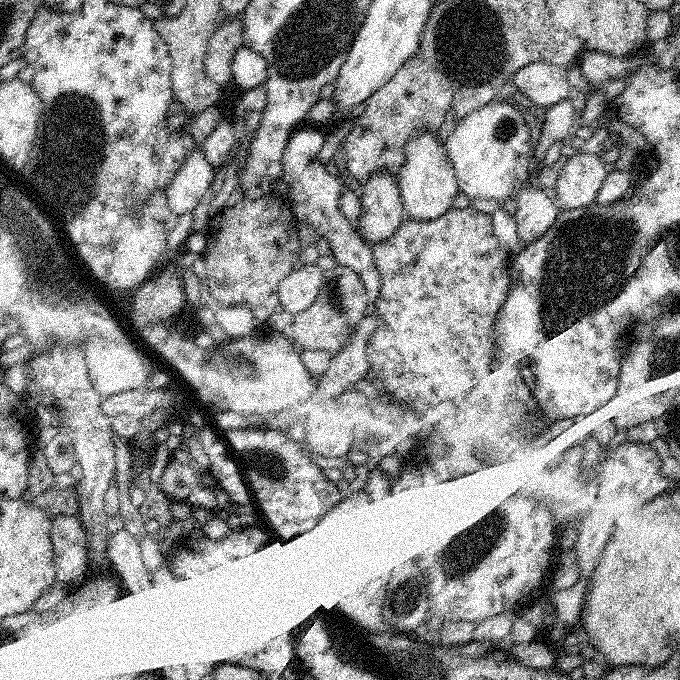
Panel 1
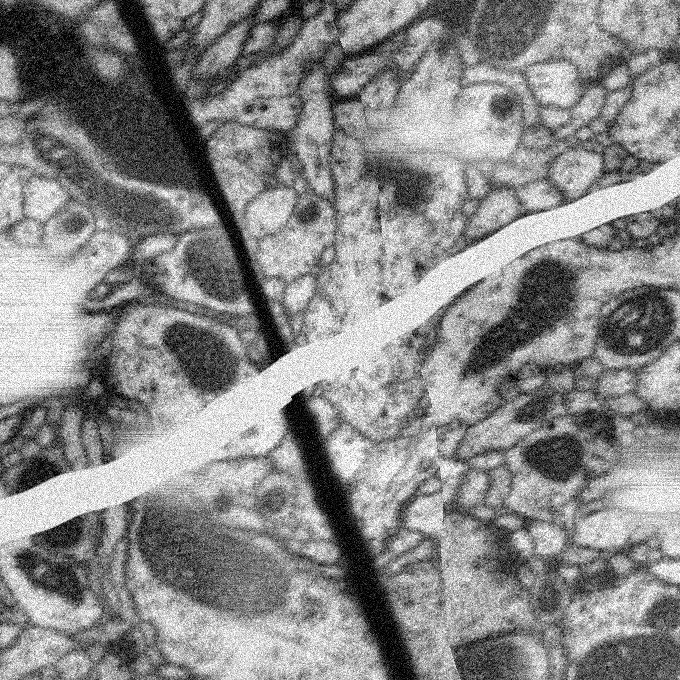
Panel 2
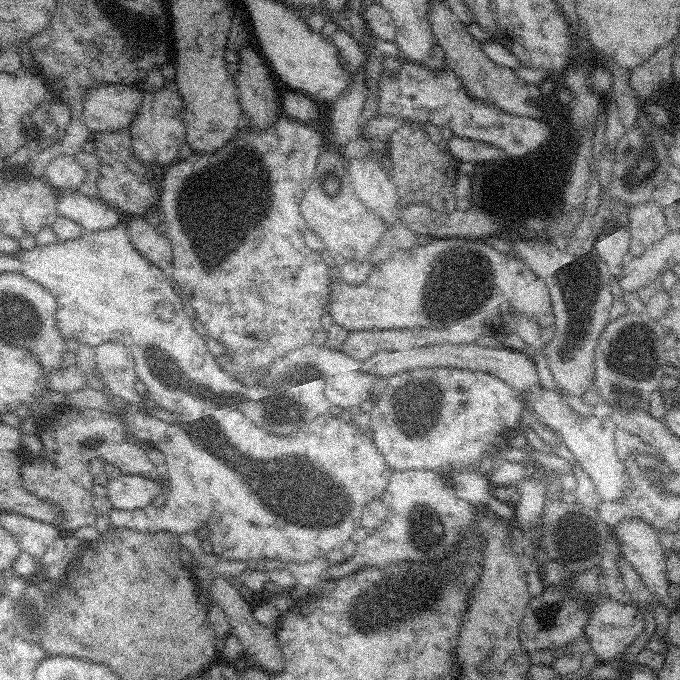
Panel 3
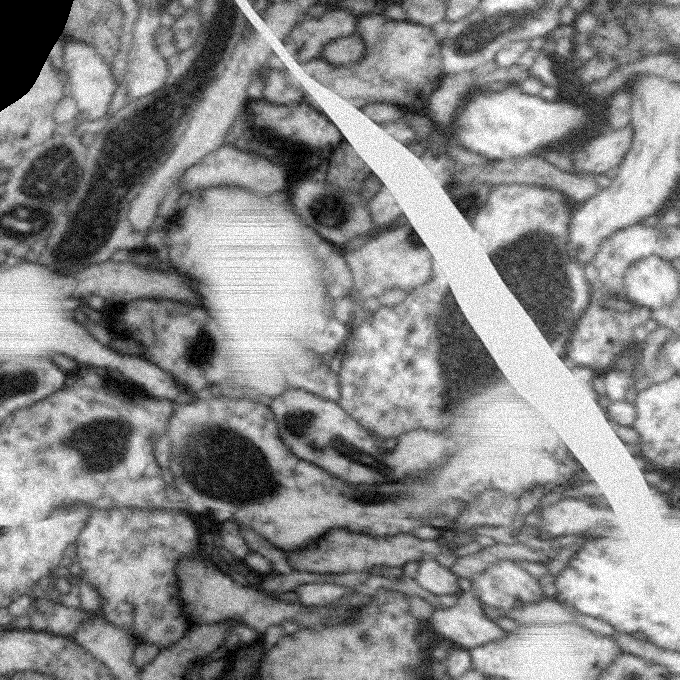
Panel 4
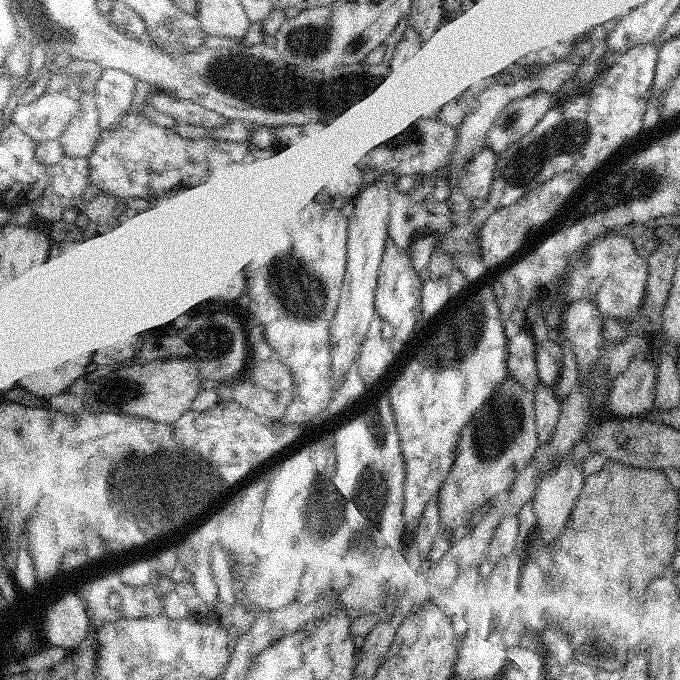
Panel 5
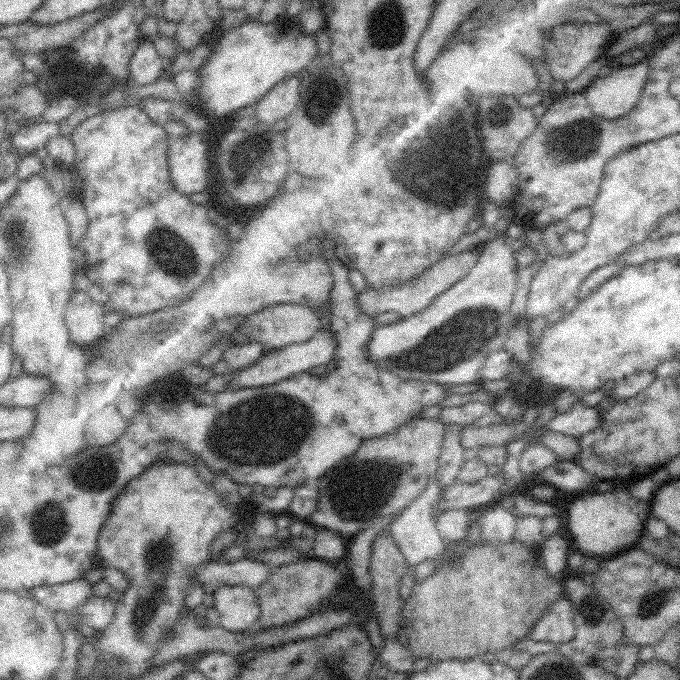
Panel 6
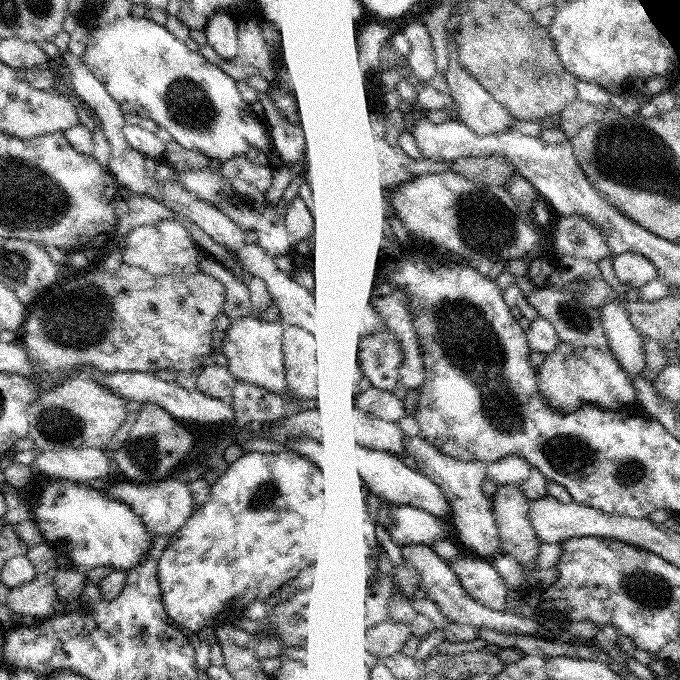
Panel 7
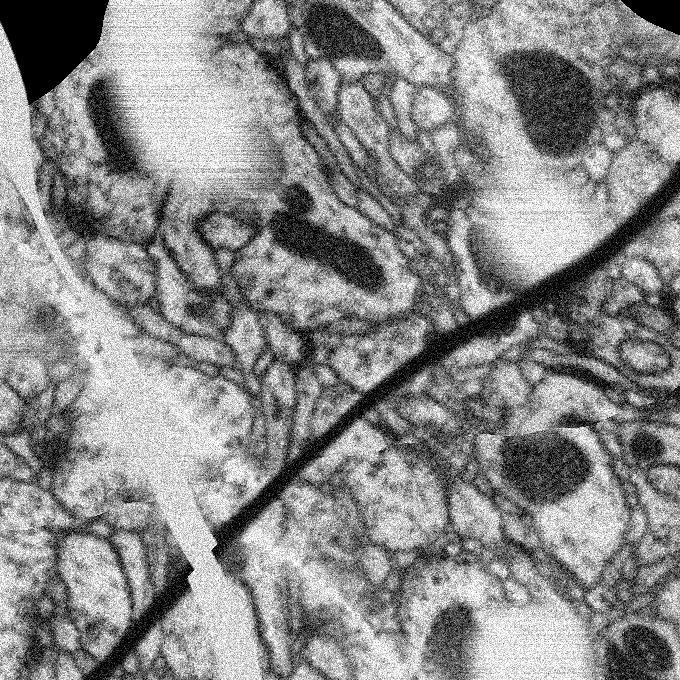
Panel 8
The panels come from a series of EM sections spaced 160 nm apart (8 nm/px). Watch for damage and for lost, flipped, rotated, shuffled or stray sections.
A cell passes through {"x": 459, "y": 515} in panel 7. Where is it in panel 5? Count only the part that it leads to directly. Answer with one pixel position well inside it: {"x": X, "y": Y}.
{"x": 408, "y": 48}

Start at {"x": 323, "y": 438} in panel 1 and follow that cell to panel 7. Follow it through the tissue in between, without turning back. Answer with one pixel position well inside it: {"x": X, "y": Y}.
{"x": 307, "y": 376}

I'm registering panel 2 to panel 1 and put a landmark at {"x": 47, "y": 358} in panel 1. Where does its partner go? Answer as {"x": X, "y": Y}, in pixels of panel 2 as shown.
{"x": 0, "y": 173}

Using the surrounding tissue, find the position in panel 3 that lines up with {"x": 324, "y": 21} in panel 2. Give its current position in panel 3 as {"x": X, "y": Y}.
{"x": 333, "y": 15}

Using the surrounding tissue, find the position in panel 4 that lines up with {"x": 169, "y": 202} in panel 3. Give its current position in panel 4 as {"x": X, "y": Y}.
{"x": 567, "y": 333}

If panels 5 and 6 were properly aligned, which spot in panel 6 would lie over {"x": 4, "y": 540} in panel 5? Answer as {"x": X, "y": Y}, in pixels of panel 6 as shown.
{"x": 466, "y": 27}

